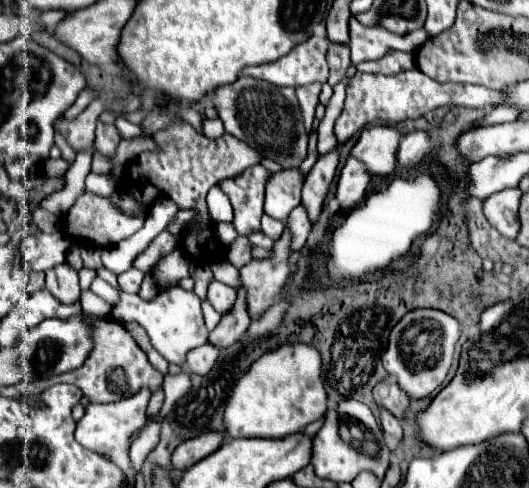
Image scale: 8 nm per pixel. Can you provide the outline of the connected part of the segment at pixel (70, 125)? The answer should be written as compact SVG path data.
M94 100L88 104L88 108L72 122L58 118L56 120L56 128L66 136L66 140L74 146L74 150L84 150L88 146L92 146L94 142L94 130L96 130L96 122L98 116L104 112L104 102L102 100Z

